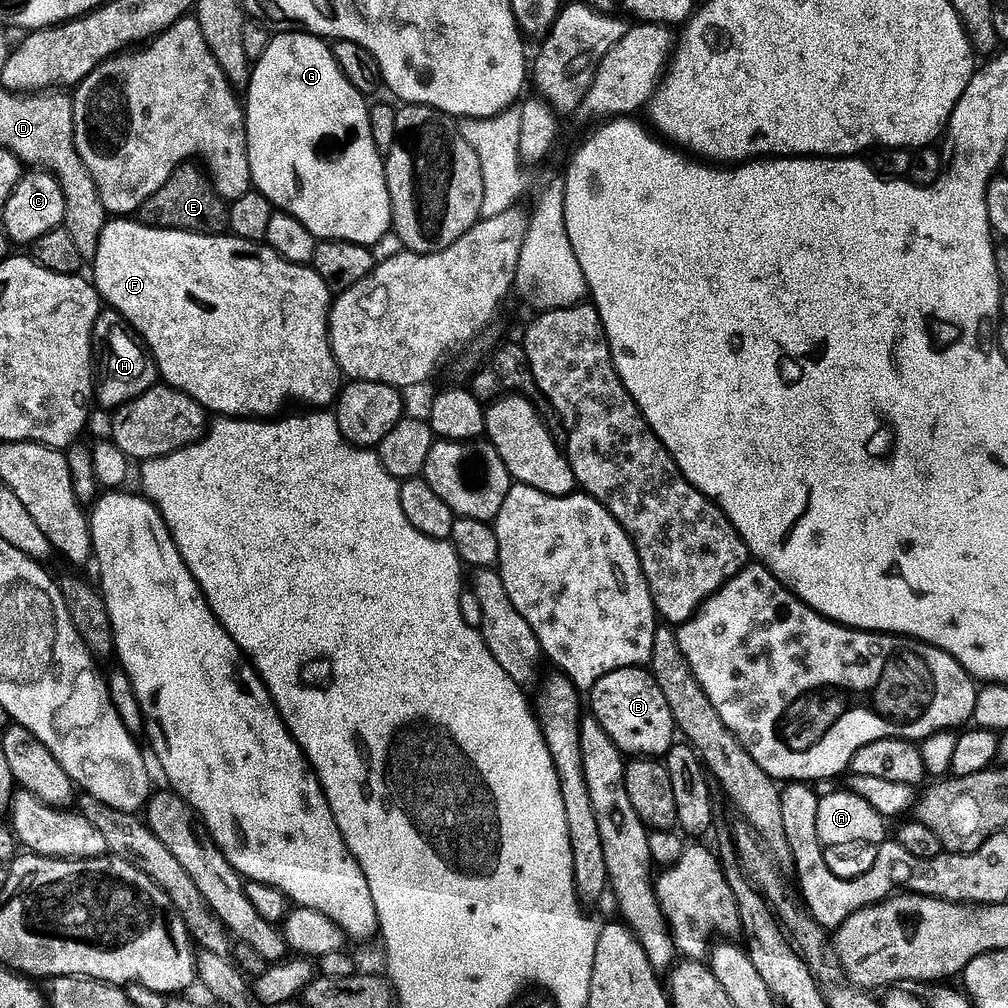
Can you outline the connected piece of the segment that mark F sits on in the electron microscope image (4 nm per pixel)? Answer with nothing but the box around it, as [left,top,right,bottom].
[91,218,342,418]

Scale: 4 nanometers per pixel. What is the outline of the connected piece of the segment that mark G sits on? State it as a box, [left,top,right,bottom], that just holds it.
[246,30,393,246]

